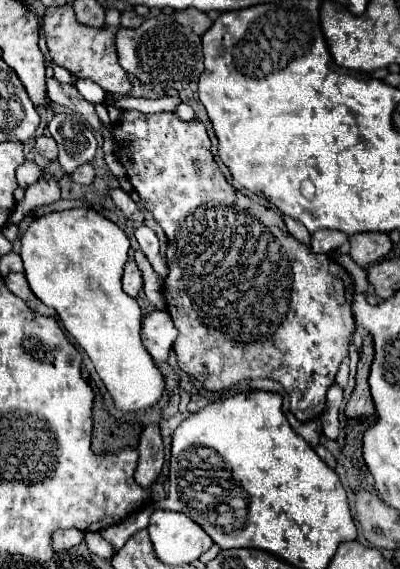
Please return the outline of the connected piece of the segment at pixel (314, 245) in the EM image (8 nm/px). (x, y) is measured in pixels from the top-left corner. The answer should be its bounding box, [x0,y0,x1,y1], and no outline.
[310,230,348,254]

